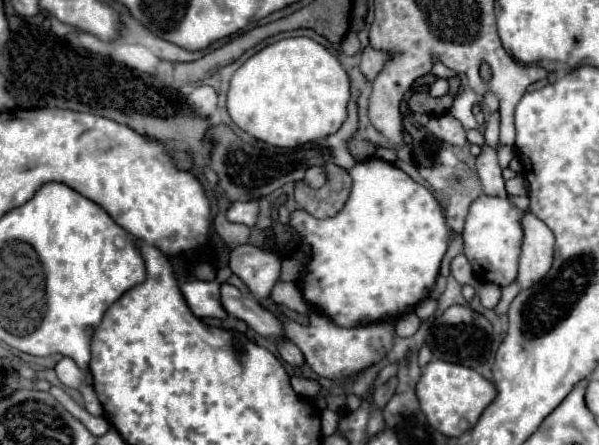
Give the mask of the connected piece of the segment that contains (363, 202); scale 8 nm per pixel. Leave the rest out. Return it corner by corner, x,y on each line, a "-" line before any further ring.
375,158
357,162
349,174
353,178
351,196
335,218
317,220
303,210
295,210
291,214
291,226
299,232
301,242
309,244
313,250
307,270
299,280
303,298
315,304
319,312
335,324
347,328
357,326
363,320
383,320
397,314
401,318
409,306
419,304
435,284
441,260
449,246
449,230
441,214
441,206
433,194
425,186
417,184
409,174

